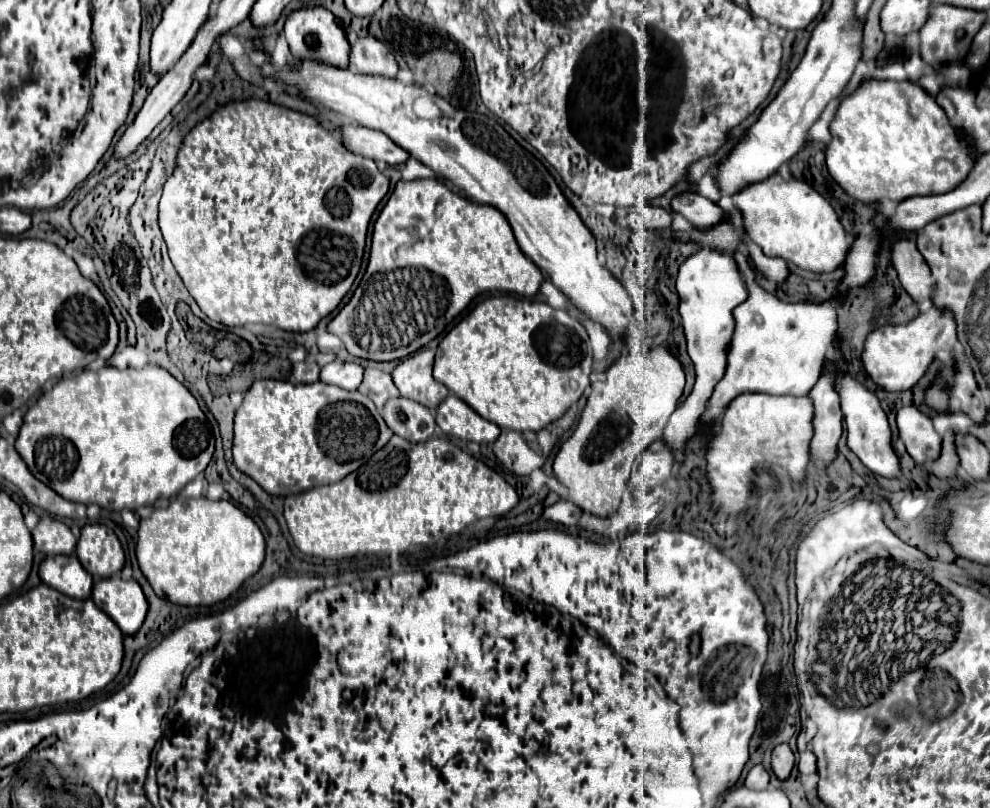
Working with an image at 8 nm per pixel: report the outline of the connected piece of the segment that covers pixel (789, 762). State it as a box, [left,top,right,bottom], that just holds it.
[771,744,795,780]

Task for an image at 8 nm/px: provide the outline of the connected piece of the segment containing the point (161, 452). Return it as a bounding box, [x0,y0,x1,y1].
[15,366,215,510]

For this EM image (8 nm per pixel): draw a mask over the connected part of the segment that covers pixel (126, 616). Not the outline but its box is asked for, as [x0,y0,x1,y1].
[91,576,147,634]

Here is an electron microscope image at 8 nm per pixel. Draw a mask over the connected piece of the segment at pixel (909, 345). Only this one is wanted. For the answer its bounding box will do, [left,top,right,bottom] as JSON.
[861,308,957,392]

